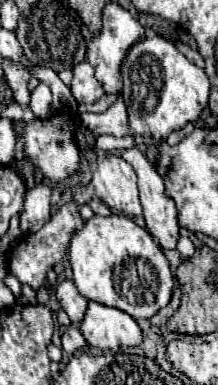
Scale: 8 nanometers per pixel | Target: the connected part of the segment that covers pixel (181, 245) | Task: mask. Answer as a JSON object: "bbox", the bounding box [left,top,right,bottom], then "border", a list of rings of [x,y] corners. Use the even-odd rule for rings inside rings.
{"bbox":[177,236,195,258],"border":[[[179,236],[177,250],[181,252],[181,258],[191,258],[193,252],[195,252],[195,246],[193,246],[193,242],[187,236]]]}

